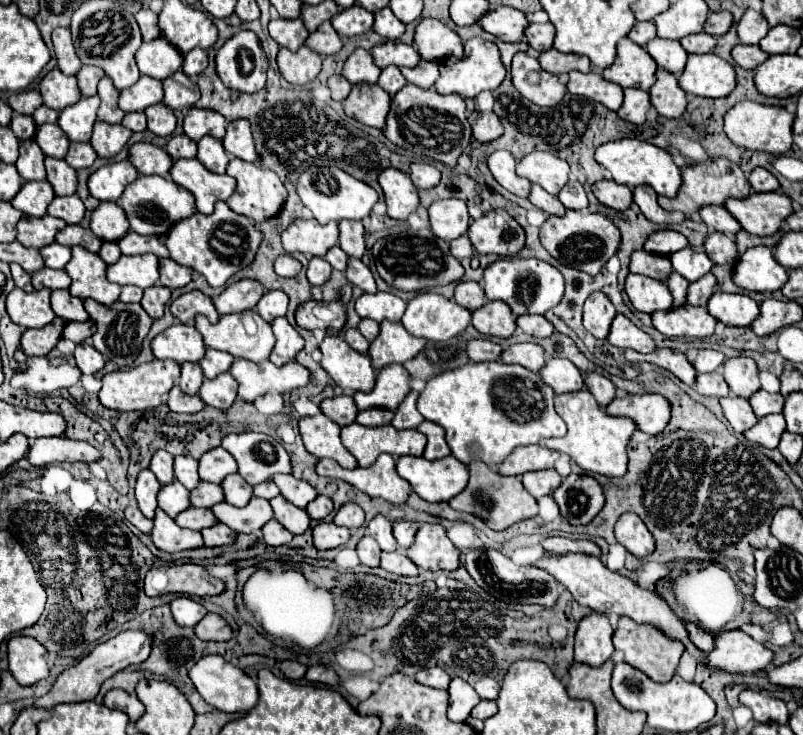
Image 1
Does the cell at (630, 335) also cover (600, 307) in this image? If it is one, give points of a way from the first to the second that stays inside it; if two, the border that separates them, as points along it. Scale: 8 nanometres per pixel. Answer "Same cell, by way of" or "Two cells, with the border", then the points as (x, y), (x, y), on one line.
Two cells, with the border (605, 343), (611, 329), (611, 324), (613, 323), (613, 320), (615, 319), (615, 316), (618, 313)

